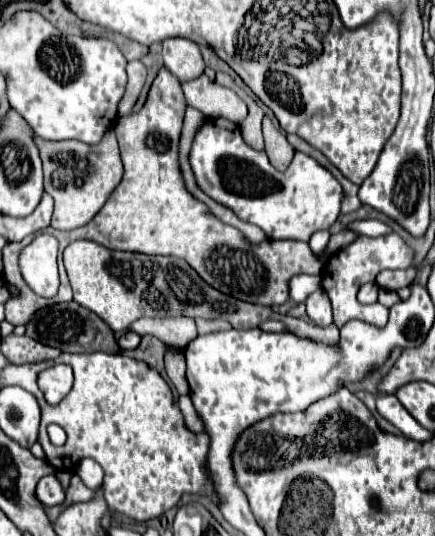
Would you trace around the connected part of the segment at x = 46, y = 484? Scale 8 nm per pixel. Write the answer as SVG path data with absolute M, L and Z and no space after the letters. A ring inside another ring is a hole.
M46 475L46 477L42 477L38 481L36 497L44 507L52 507L52 505L64 503L64 489L62 489L60 481L56 479L56 475Z

